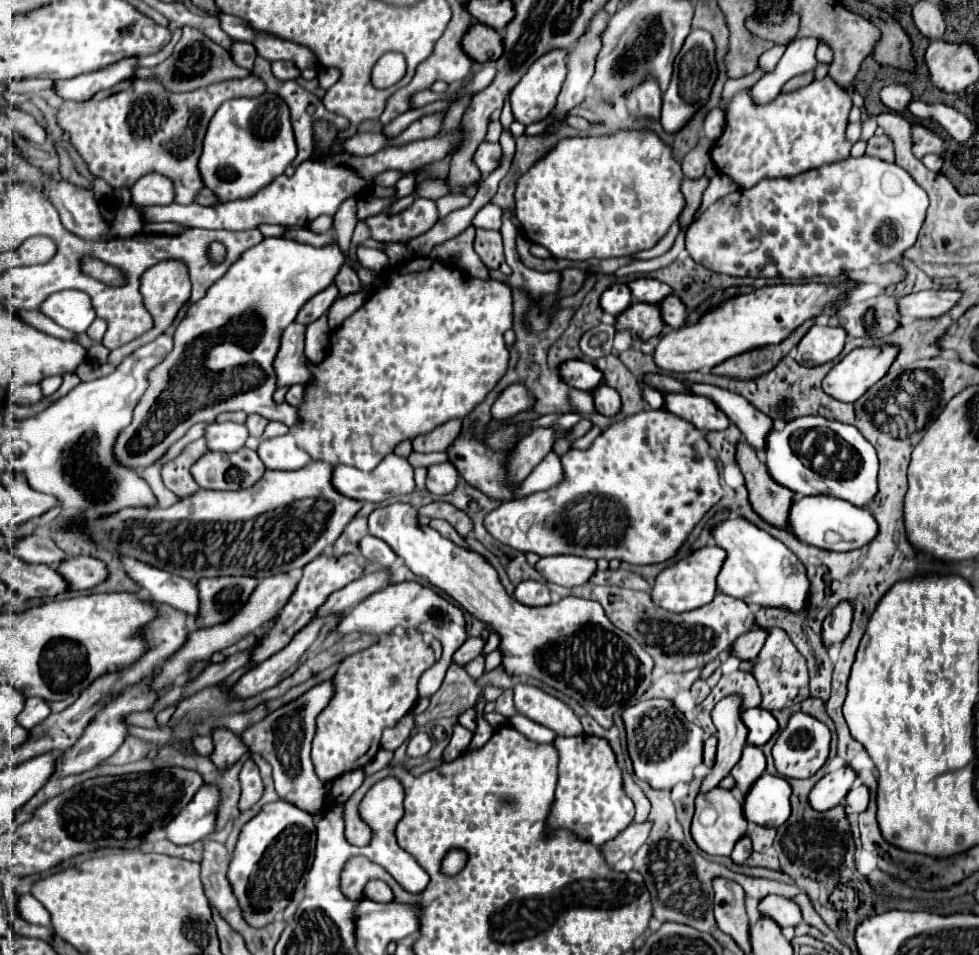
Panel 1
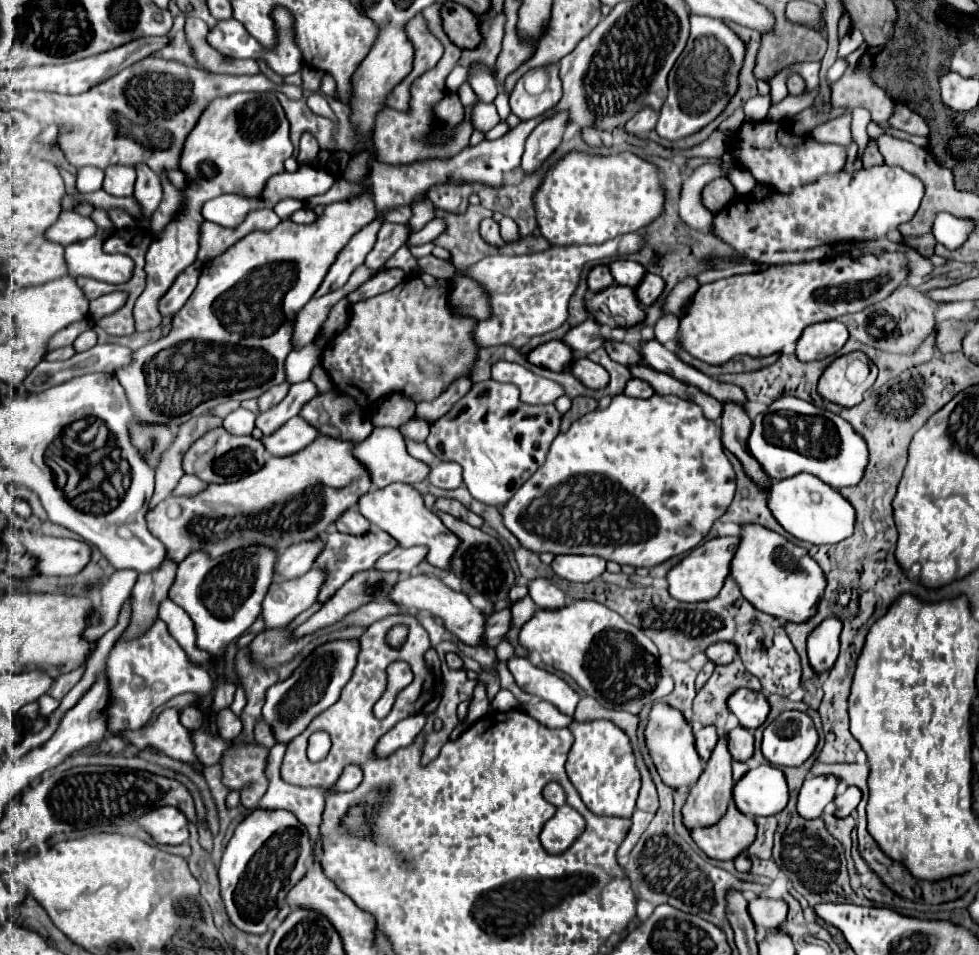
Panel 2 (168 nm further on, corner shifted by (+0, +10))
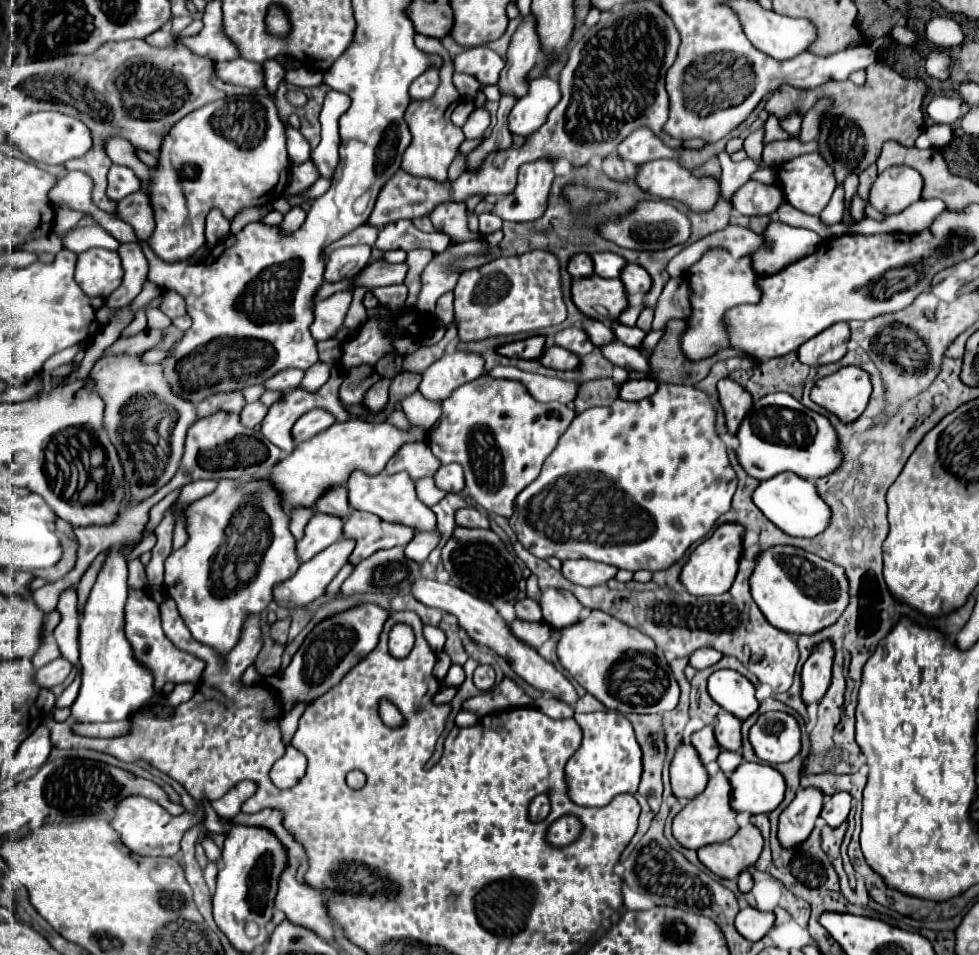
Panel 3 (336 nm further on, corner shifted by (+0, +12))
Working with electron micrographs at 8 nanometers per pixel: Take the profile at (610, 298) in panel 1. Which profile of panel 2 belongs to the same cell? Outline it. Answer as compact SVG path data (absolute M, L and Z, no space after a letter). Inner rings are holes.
M597 264L595 268L589 270L589 274L587 274L587 286L589 286L589 292L595 294L595 292L599 292L599 290L611 286L611 284L613 284L613 276L611 276L607 264Z

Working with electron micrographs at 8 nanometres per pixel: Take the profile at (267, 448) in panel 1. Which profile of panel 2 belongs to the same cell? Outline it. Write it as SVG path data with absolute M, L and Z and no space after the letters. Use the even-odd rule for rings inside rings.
M301 416L287 420L277 432L271 436L263 436L263 444L271 456L291 456L311 444L319 432L307 424Z

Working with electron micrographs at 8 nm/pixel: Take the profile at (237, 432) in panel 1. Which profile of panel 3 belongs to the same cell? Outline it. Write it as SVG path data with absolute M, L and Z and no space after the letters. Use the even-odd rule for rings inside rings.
M253 402L253 404L245 404L245 408L241 410L239 418L241 418L243 426L255 428L257 424L261 424L265 414L267 414L267 406L263 406L261 402Z

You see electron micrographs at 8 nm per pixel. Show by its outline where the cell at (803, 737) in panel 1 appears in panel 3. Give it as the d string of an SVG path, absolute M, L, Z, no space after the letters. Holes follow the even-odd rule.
M787 712L761 714L749 730L755 754L769 764L789 762L801 752L801 728Z

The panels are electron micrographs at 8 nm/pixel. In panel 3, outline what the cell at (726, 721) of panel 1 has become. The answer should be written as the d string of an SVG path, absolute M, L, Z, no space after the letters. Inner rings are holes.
M719 770L715 776L709 778L707 788L695 796L675 818L673 818L673 836L685 846L685 848L693 848L697 850L703 844L711 844L711 842L723 842L727 838L731 838L731 834L735 834L735 830L739 830L739 824L735 822L737 812L729 806L729 794L731 794L731 786L729 786L729 778Z

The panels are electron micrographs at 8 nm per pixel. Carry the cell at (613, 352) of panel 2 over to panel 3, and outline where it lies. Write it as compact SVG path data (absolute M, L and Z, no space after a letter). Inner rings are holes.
M587 318L585 324L583 324L583 328L585 328L585 332L589 334L589 338L591 338L591 342L595 346L605 346L605 344L609 344L609 342L615 340L615 334L613 334L611 326L607 326L607 324L599 322L599 320Z

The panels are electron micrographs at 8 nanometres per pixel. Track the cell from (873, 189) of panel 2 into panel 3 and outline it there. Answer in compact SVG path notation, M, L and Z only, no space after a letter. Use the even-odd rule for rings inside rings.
M891 166L877 176L869 190L867 204L881 214L899 214L921 198L923 178L909 166Z

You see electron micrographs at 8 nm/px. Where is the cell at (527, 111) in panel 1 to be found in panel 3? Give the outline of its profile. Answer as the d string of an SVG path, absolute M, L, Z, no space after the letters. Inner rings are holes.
M547 76L533 78L527 94L517 100L509 114L509 130L519 136L529 136L547 120L547 114L557 106L559 100L561 90L557 80Z

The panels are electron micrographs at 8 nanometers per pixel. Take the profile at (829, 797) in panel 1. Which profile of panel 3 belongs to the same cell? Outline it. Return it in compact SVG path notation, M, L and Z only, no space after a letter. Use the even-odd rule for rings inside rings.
M813 786L797 792L795 800L779 816L779 842L783 846L797 846L811 834L821 814L823 800L823 792Z

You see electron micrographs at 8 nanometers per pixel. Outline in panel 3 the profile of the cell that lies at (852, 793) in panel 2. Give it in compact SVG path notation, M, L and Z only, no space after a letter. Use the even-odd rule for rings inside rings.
M837 792L825 800L821 816L825 818L825 822L831 828L837 828L847 820L847 816L851 812L851 800L853 800L853 796L849 792Z

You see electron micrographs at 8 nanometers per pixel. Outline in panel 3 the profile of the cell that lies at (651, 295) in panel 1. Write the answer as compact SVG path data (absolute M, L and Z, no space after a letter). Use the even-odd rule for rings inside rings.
M613 252L593 254L591 258L595 262L595 274L599 274L601 278L619 278L623 268L627 266L627 260L621 258L619 254L613 254Z

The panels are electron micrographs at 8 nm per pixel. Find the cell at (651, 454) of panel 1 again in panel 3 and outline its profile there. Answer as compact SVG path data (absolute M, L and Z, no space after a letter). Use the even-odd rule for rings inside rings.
M659 382L659 388L651 398L643 398L639 402L627 402L627 400L617 398L611 406L591 408L591 410L585 410L583 414L575 416L573 422L569 424L569 428L565 430L565 434L559 438L557 448L547 456L547 460L541 468L541 474L515 500L515 512L509 518L509 524L511 524L513 532L517 534L519 542L533 556L537 556L541 560L545 560L549 556L557 556L561 560L589 558L589 560L613 564L617 568L625 568L631 572L635 572L635 570L657 572L657 570L669 568L673 562L677 562L687 552L687 548L691 544L695 544L697 540L701 540L709 534L709 530L713 528L717 518L731 510L731 500L735 496L735 490L737 490L737 474L729 464L727 446L717 432L717 410L709 402L707 394L697 390L695 386L677 386L677 384Z

